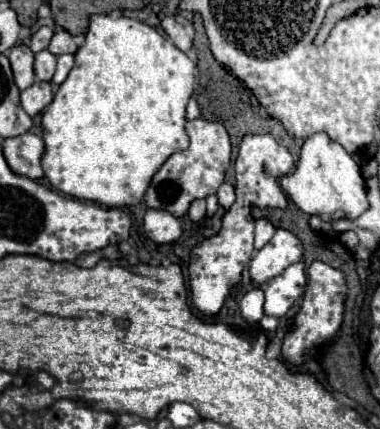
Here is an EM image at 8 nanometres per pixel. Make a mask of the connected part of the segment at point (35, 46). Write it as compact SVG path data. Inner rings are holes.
M41 27L39 31L35 31L33 37L31 37L31 45L29 45L31 51L33 51L33 53L39 53L39 51L47 49L51 37L53 37L53 29L51 29L51 27Z

